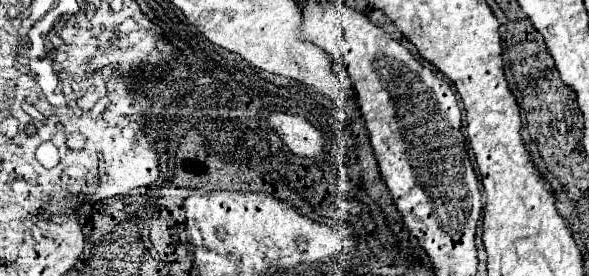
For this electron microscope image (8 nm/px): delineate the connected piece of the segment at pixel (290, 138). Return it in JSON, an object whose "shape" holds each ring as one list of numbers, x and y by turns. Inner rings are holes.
{"shape":[[272,112,268,118,270,126,280,134,286,146,298,156,320,156,324,138,320,130,316,130,308,120,302,116,290,116,284,112]]}

